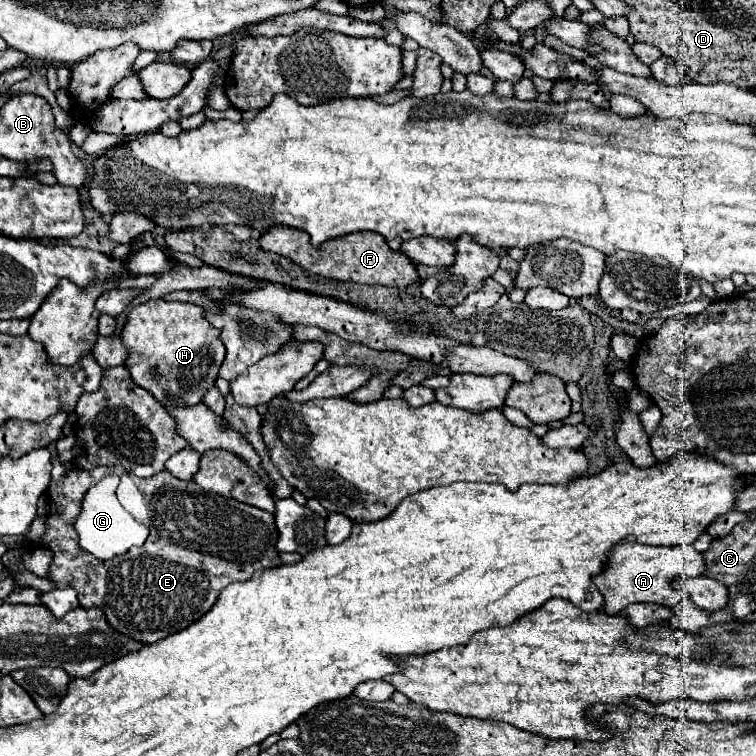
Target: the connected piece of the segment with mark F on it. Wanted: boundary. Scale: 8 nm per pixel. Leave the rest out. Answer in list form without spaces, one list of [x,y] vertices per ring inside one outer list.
[[[276,224],[268,228],[260,236],[260,246],[268,252],[276,252],[280,256],[290,258],[298,266],[302,266],[308,272],[320,274],[324,278],[334,278],[342,282],[356,282],[356,284],[382,284],[382,286],[396,286],[396,288],[406,288],[418,280],[418,272],[404,256],[402,252],[392,252],[384,240],[384,236],[374,234],[374,232],[354,232],[346,234],[342,238],[334,238],[324,242],[322,246],[312,246],[310,238],[304,230],[290,228]]]

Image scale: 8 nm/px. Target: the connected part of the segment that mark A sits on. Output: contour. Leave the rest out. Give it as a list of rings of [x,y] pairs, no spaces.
[[[624,540],[612,552],[610,566],[596,576],[594,584],[604,594],[604,612],[618,614],[622,608],[634,602],[652,602],[672,608],[688,594],[674,588],[676,578],[698,578],[706,572],[706,564],[694,546],[646,546],[634,540]]]

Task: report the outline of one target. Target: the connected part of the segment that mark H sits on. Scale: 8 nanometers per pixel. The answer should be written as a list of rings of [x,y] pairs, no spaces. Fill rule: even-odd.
[[[162,298],[134,306],[128,312],[120,338],[130,350],[126,366],[132,380],[152,392],[156,400],[166,402],[170,394],[184,406],[202,402],[206,390],[216,384],[218,370],[226,354],[220,330],[206,320],[200,306],[188,302],[168,302]],[[152,366],[156,366],[156,372],[152,372]]]

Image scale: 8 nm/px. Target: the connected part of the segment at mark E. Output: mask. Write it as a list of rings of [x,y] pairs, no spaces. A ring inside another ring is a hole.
[[[110,466],[72,470],[60,480],[50,482],[46,532],[38,544],[52,552],[48,574],[56,588],[76,588],[80,606],[102,608],[106,620],[118,632],[142,644],[158,642],[202,618],[230,582],[246,582],[256,570],[282,564],[276,550],[278,530],[274,514],[202,490],[194,480],[178,480],[166,470],[152,478],[138,478],[126,470],[120,472],[120,484],[128,484],[124,496],[132,496],[132,504],[144,512],[144,524],[148,524],[150,534],[142,548],[132,548],[132,552],[116,556],[116,560],[106,560],[104,564],[92,560],[88,552],[76,548],[72,516],[76,516],[80,496],[108,472],[112,472]]]

